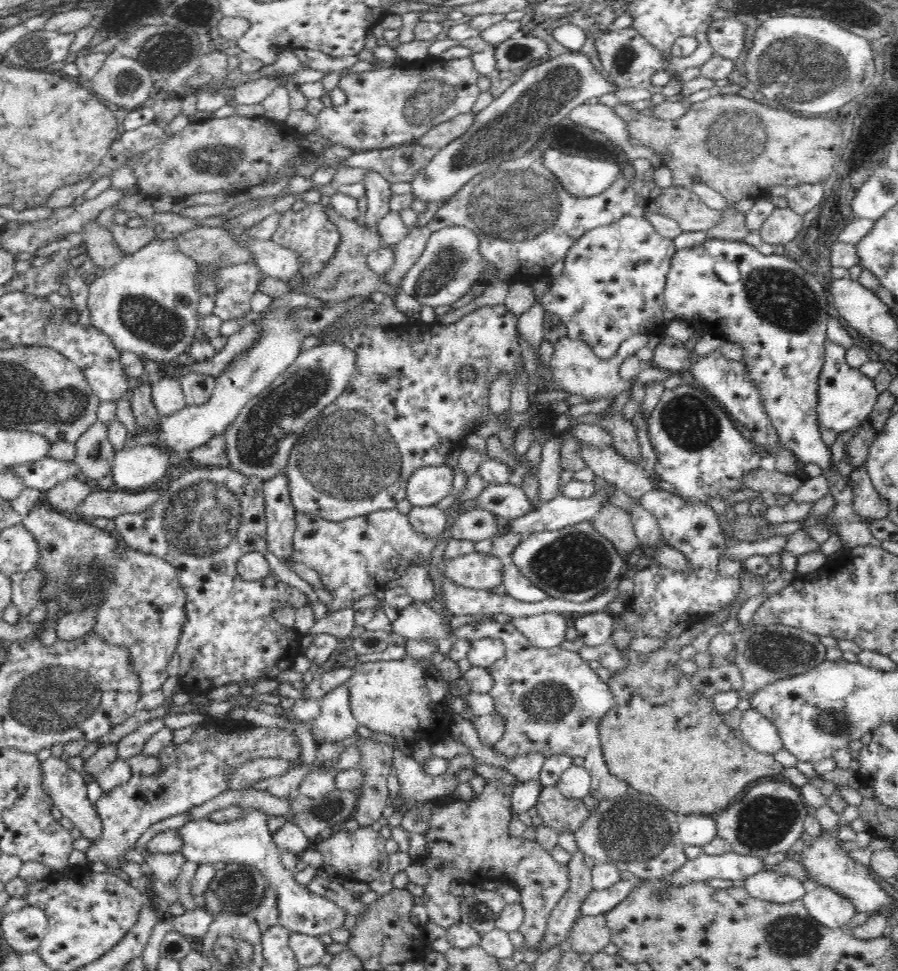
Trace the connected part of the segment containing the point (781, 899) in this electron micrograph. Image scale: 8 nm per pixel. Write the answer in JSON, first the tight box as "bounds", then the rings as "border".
{"bounds":[744,870,806,904],"border":[[[773,870],[757,872],[744,879],[744,882],[744,888],[753,897],[776,904],[796,902],[806,894],[802,881]]]}

